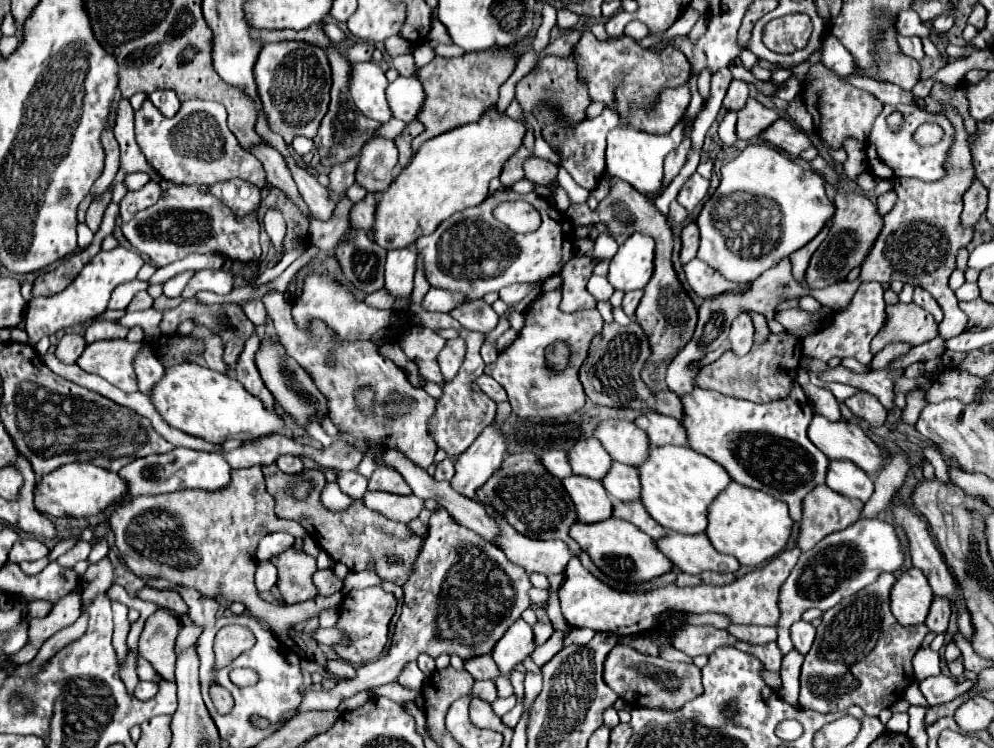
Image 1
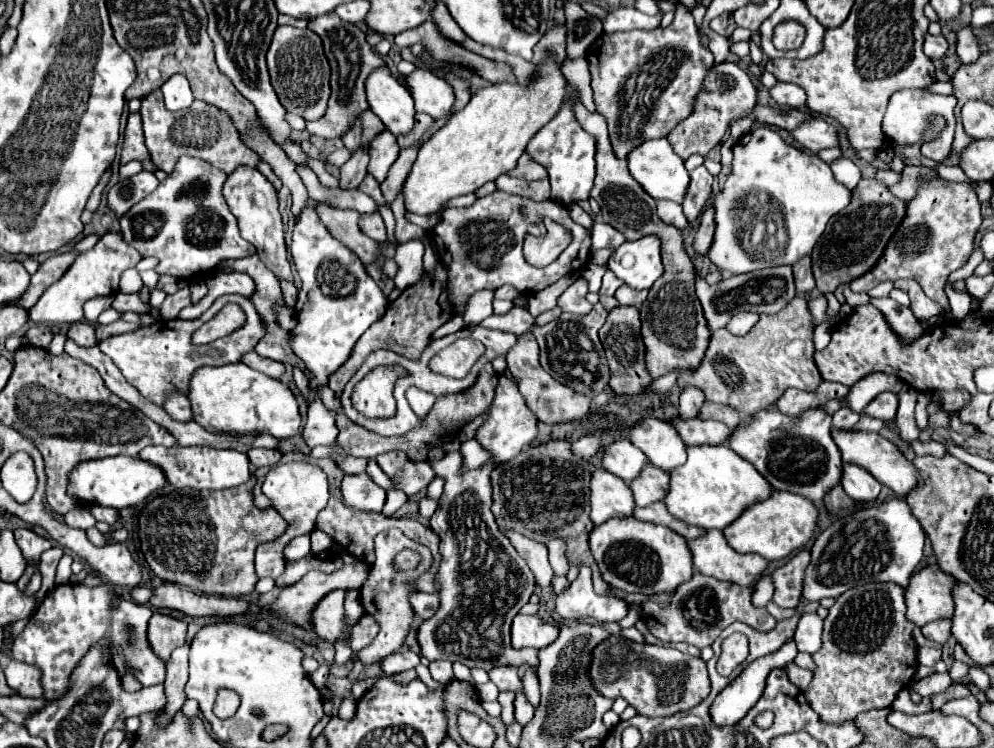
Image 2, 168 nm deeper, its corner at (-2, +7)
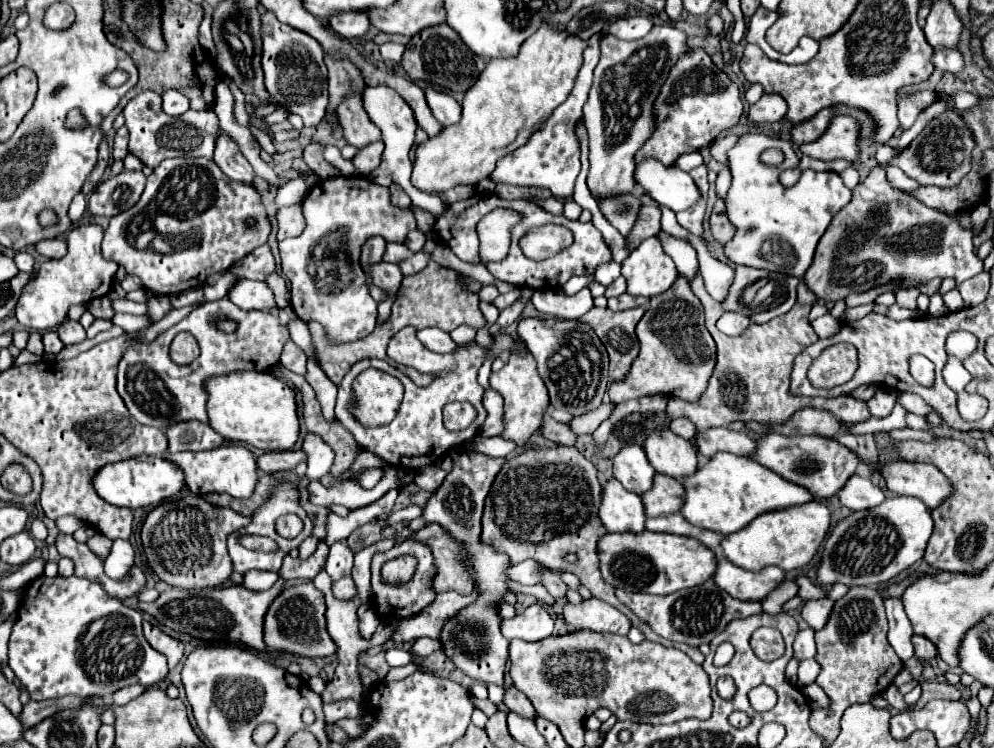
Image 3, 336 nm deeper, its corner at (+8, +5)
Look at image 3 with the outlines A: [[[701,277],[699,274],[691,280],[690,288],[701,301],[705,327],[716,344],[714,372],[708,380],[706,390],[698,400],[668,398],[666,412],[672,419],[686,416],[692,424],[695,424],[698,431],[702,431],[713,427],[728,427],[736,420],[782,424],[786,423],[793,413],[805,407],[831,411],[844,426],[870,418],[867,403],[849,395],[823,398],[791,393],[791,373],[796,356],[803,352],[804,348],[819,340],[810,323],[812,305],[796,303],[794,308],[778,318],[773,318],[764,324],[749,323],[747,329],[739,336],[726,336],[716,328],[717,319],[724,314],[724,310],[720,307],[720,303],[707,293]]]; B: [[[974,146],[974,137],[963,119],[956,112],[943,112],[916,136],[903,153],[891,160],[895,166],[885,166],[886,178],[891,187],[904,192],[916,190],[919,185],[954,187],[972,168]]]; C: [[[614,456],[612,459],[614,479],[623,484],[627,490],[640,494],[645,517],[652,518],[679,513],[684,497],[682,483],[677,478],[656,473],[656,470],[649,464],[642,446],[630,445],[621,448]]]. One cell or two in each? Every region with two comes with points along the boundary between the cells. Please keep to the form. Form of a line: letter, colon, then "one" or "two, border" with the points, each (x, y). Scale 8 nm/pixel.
A: one
B: two, border (895, 166), (908, 175), (920, 184)
C: two, border (656, 473), (653, 476), (650, 488), (640, 495)

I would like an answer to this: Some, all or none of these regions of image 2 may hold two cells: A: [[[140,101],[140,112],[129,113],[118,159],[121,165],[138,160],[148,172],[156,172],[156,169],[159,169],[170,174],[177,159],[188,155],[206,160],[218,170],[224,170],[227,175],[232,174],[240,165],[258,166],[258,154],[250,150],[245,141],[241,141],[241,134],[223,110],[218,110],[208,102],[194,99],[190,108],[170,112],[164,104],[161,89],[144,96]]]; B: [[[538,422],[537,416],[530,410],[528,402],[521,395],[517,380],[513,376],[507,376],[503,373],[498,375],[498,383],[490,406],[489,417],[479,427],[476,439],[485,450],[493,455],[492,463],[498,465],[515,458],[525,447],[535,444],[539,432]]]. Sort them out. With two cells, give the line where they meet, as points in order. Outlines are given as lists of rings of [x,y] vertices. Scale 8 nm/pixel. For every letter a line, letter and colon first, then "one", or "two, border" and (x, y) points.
A: two, border (139, 112), (144, 145), (150, 160), (156, 168)
B: one

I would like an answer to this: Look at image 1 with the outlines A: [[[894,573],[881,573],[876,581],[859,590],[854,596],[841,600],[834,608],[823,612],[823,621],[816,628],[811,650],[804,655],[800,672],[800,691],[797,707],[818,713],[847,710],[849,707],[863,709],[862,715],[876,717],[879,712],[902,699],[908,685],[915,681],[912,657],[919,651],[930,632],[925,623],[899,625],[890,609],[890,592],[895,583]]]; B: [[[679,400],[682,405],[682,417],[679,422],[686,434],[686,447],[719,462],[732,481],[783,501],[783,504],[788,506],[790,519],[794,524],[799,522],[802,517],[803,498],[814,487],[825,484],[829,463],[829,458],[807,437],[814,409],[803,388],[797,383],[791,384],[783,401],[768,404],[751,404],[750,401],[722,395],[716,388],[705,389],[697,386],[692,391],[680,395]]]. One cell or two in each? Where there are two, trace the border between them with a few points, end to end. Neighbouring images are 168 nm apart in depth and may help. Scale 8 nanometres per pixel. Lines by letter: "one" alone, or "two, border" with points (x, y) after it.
A: one
B: one

